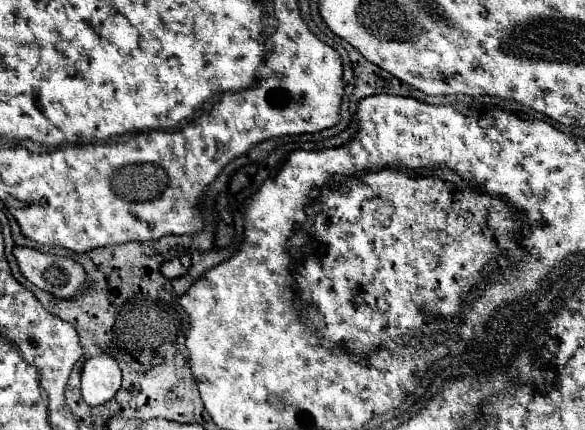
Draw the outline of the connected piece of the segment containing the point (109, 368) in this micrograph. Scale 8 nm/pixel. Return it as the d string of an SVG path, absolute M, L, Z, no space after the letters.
M94 356L82 368L82 396L88 406L98 406L110 400L122 382L118 362L110 356Z

